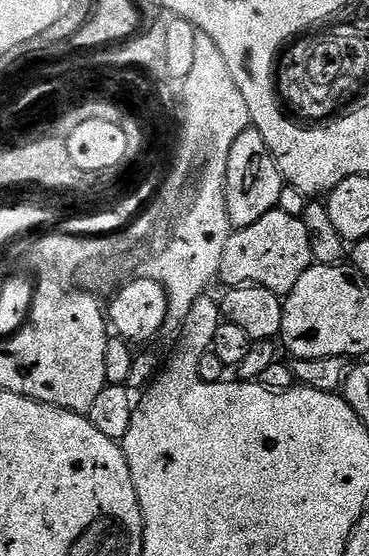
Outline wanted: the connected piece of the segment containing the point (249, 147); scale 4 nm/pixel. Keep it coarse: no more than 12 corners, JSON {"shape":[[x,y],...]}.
{"shape":[[264,135],[228,151],[226,202],[243,229],[278,208],[283,184]]}

